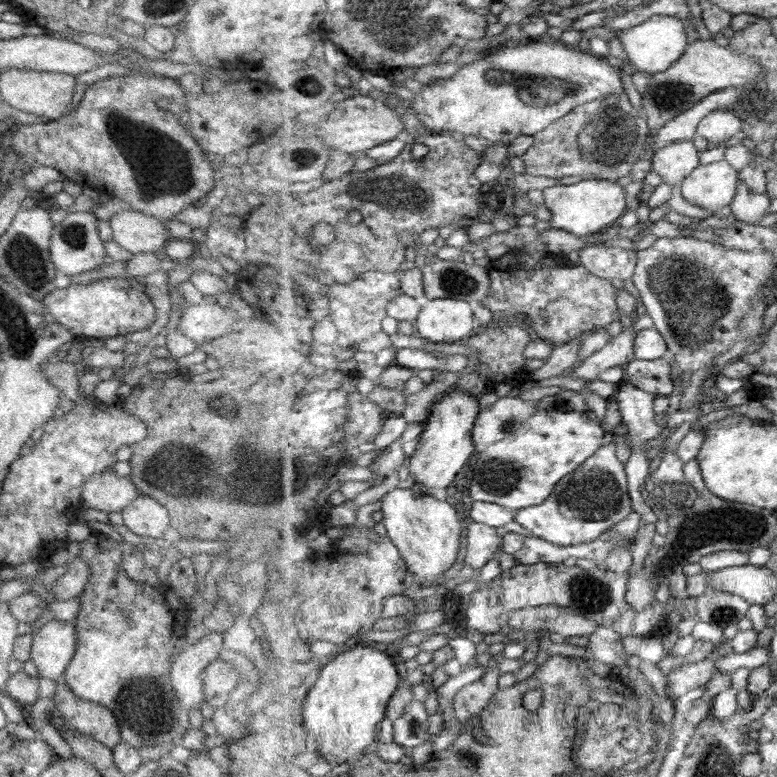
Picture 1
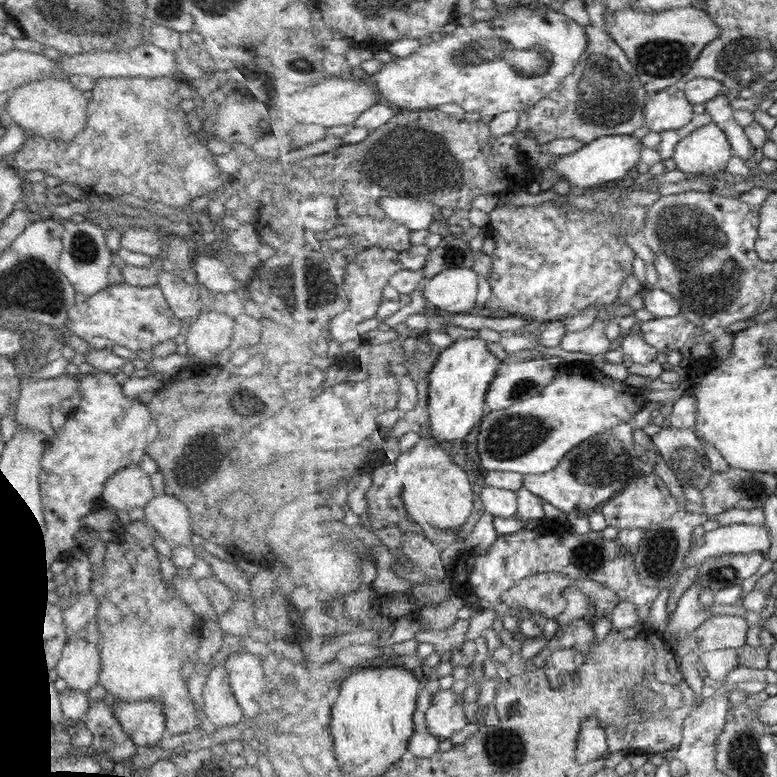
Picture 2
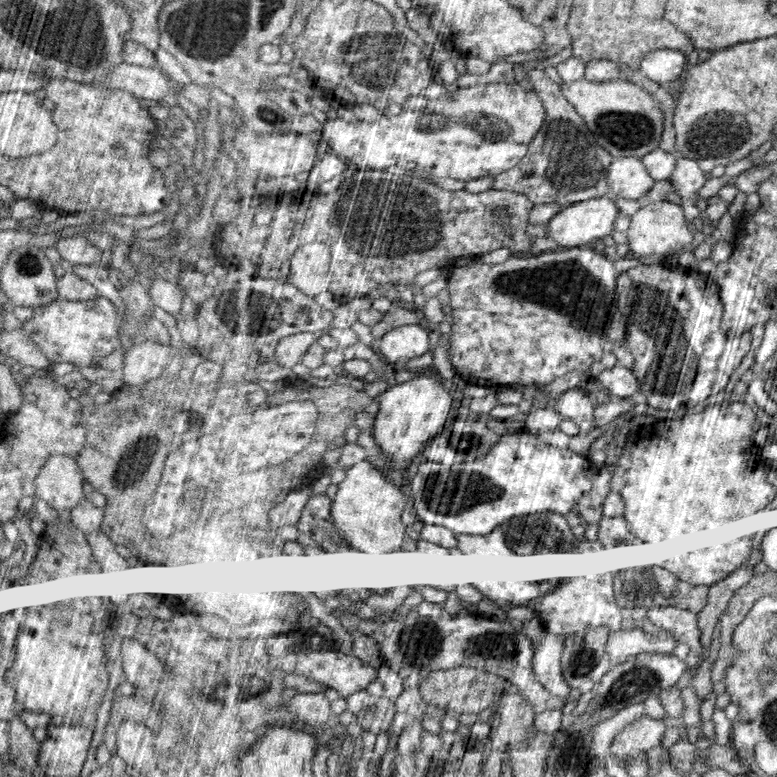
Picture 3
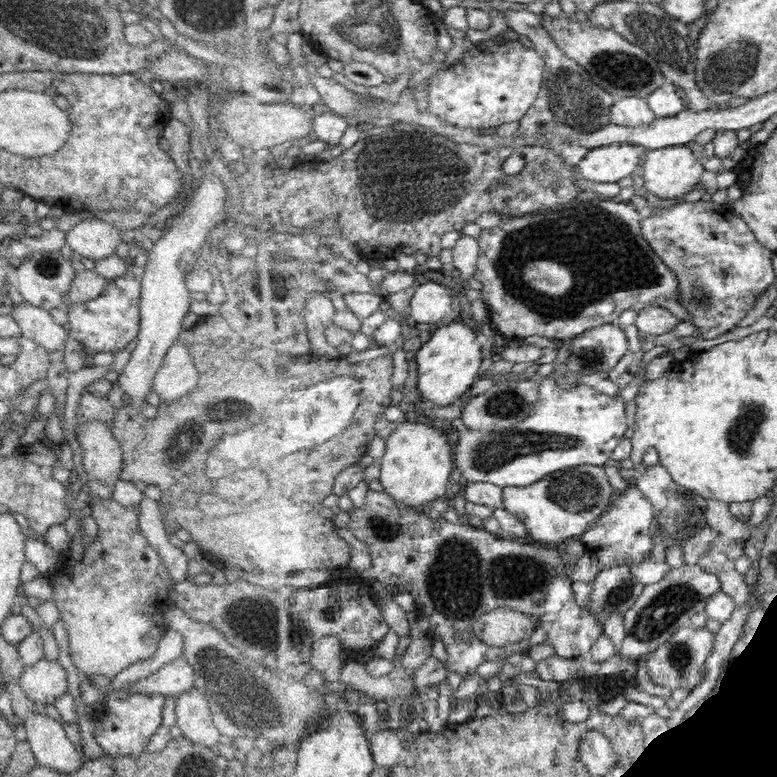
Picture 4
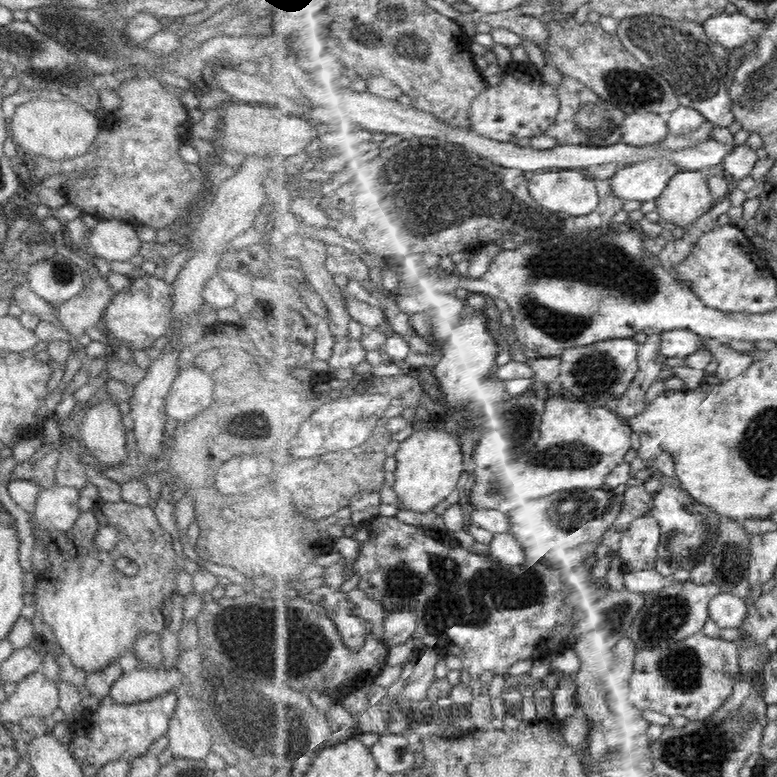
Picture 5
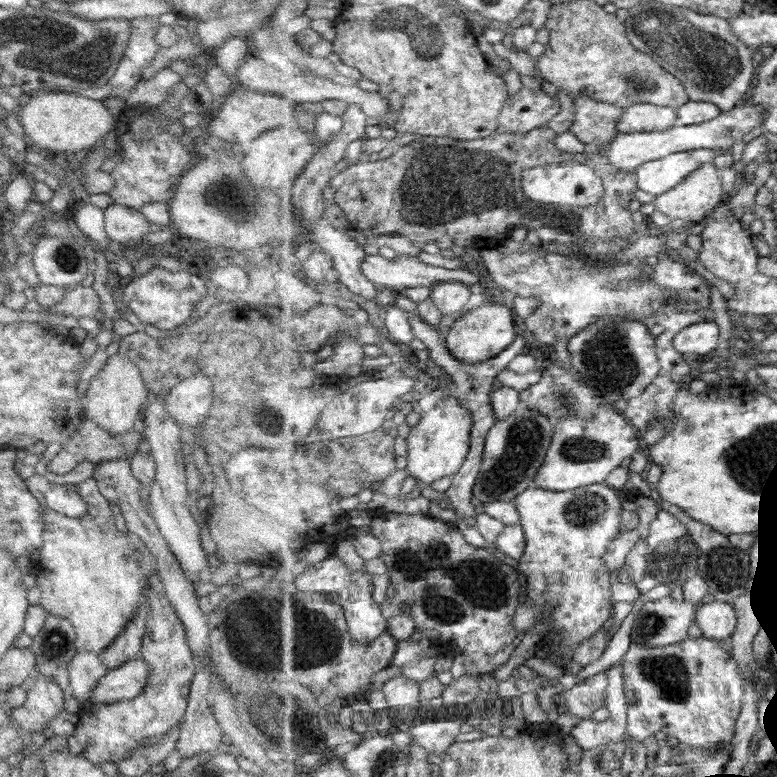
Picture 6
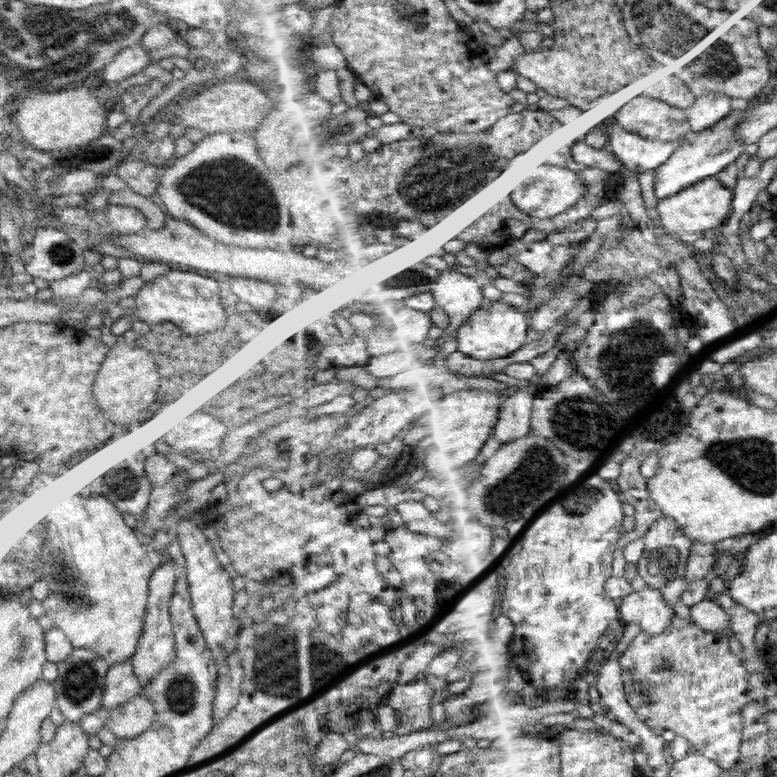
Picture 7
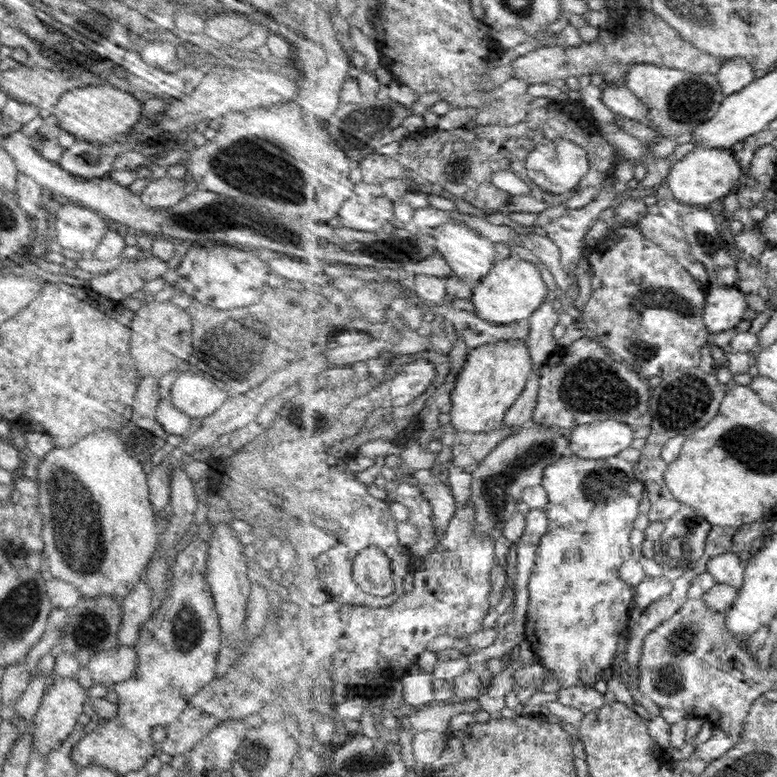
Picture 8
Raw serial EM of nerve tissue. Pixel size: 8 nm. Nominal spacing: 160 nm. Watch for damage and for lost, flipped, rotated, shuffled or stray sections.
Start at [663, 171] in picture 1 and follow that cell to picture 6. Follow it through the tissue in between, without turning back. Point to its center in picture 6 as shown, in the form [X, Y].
[638, 118]

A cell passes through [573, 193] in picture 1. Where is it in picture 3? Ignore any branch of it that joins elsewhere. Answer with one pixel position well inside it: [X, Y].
[579, 225]

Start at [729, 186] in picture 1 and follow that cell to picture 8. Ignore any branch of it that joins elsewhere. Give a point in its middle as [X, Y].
[706, 174]

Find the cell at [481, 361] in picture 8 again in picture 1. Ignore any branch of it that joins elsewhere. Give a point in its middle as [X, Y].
[426, 528]

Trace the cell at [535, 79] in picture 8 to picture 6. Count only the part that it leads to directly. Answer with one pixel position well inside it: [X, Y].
[589, 53]

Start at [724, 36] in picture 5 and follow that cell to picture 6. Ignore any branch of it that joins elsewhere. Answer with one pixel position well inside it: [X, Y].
[757, 29]

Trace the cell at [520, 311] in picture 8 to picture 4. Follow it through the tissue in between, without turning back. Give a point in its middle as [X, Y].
[449, 365]

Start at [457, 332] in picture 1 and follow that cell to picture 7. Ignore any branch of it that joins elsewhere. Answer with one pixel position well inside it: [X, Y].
[456, 292]

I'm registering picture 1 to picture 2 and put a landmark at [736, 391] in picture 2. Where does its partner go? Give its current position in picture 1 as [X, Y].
[727, 434]

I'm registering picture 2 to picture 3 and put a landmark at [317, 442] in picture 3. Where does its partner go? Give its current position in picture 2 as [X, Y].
[377, 401]

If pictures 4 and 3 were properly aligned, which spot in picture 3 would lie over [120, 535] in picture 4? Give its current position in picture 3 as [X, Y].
[76, 546]

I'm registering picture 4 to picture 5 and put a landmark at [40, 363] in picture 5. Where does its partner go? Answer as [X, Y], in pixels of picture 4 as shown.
[29, 362]

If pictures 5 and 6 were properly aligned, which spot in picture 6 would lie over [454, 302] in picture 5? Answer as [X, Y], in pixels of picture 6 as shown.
[467, 299]

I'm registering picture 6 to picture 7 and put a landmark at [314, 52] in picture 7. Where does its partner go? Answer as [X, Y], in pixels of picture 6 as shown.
[323, 67]

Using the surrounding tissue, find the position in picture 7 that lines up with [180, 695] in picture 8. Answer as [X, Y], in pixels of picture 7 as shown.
[183, 748]

